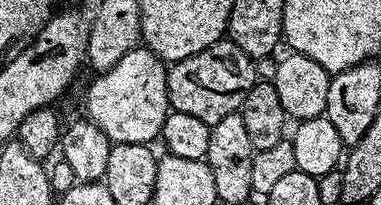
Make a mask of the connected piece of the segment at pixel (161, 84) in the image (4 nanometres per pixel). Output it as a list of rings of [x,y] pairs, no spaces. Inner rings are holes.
[[[138,48],[127,52],[127,56],[123,56],[123,60],[119,60],[111,69],[100,71],[96,75],[97,79],[89,86],[89,110],[87,110],[87,114],[93,122],[99,124],[99,128],[103,128],[103,132],[107,132],[110,142],[149,144],[154,141],[152,138],[156,139],[160,135],[165,118],[171,112],[166,69],[166,63],[158,58],[152,50]]]

